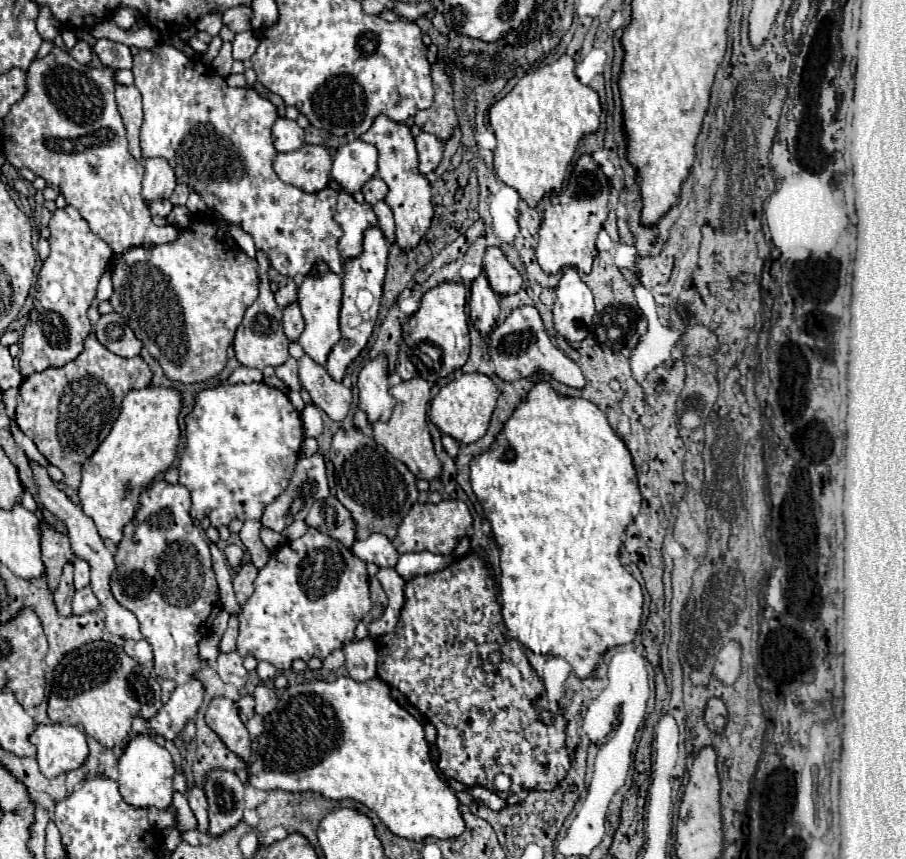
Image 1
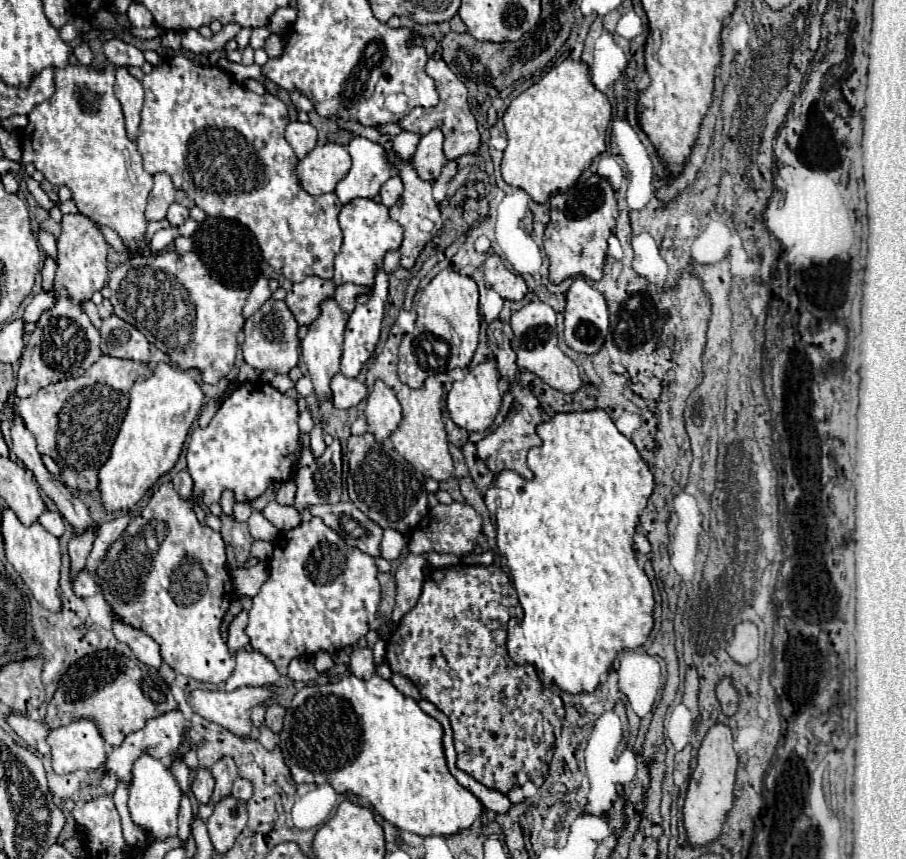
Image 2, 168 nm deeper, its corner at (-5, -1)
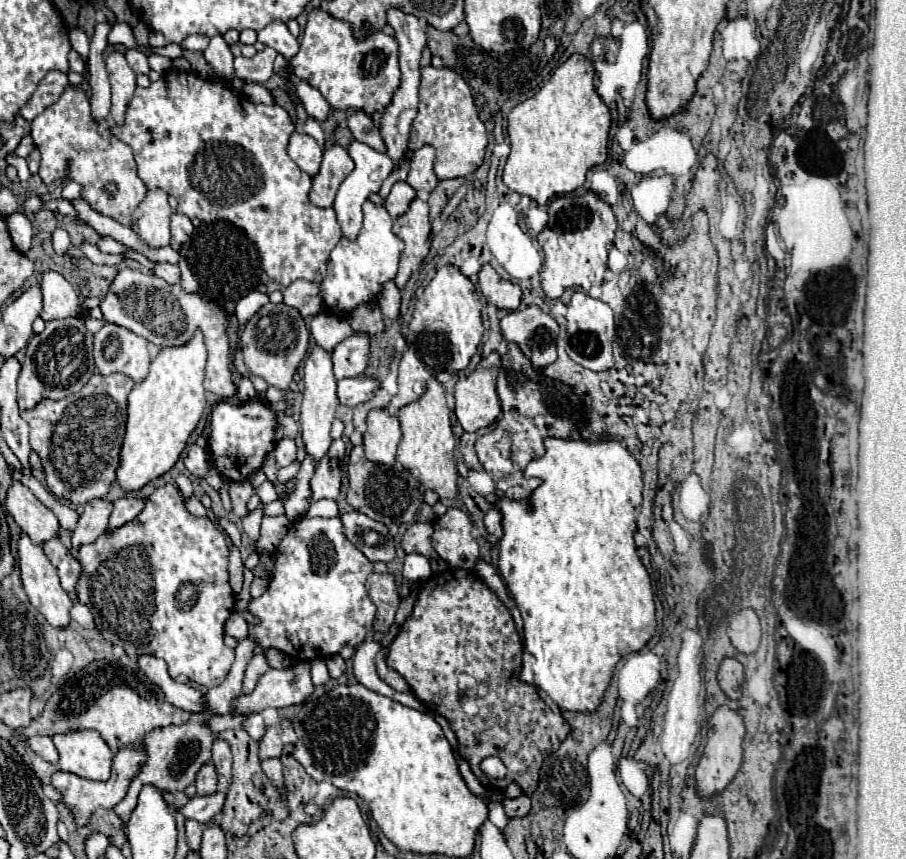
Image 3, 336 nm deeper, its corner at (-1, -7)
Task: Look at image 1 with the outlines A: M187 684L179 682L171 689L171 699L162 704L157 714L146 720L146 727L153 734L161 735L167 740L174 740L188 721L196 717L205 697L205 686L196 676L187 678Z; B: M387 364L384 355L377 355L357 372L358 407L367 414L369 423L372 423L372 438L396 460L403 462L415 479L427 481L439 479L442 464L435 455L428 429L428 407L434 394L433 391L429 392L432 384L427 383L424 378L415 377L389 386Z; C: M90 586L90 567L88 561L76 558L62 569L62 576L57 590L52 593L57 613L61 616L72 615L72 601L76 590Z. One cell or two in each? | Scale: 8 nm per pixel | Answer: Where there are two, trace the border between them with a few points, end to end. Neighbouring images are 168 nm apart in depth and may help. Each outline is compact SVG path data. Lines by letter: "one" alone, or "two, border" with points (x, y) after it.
A: one
B: two, border (390, 386), (388, 392), (395, 400), (391, 415), (385, 421), (375, 420), (372, 423)
C: two, border (72, 562), (73, 586), (75, 590)

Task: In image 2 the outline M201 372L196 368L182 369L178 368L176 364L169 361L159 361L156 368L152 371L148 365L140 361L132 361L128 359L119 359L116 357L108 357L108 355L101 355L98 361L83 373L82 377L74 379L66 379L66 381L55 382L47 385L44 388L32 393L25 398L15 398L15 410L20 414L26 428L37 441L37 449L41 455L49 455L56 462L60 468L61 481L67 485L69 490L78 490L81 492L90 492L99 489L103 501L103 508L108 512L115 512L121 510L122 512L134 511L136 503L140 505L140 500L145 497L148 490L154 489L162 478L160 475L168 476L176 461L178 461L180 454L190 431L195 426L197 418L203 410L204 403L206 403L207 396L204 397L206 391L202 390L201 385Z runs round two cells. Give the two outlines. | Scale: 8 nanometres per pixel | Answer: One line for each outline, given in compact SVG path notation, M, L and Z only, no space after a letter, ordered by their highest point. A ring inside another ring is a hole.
M101 355L82 377L55 382L28 397L15 398L15 410L35 437L38 452L52 457L60 468L59 478L69 490L90 492L99 489L98 471L110 458L111 449L129 407L132 386L141 379L149 378L151 372L148 365L140 361Z
M159 361L149 378L141 379L132 386L129 407L111 449L110 458L98 471L99 493L102 497L103 508L106 508L108 512L134 511L136 508L132 507L136 503L140 505L140 500L145 497L148 490L154 489L160 483L162 478L158 479L158 477L164 473L166 476L170 474L206 403L207 396L204 397L206 391L201 389L201 383L201 372L198 369L182 369L169 361Z

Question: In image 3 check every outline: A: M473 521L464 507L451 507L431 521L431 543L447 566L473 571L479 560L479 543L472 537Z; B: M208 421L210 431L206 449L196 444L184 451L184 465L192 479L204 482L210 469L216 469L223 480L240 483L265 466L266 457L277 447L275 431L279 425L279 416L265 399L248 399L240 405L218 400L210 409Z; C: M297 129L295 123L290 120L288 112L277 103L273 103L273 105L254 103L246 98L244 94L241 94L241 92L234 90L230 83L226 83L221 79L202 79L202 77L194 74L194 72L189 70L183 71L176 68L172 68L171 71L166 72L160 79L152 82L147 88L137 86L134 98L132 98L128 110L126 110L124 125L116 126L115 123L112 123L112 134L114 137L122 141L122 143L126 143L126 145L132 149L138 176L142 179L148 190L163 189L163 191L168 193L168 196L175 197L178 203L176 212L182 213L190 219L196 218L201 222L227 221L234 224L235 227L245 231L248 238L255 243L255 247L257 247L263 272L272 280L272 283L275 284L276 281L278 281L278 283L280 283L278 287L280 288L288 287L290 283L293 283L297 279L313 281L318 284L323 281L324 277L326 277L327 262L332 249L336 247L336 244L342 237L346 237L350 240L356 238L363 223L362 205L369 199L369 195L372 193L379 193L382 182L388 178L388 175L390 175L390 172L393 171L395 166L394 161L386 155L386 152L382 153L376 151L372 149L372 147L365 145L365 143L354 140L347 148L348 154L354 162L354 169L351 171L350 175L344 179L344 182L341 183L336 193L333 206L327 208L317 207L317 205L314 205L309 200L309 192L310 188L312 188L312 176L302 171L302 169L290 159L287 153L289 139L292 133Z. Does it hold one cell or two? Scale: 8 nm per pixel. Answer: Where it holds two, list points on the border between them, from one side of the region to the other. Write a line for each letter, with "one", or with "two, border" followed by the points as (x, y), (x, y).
A: one
B: one
C: two, border (333, 206), (332, 208), (343, 236)

